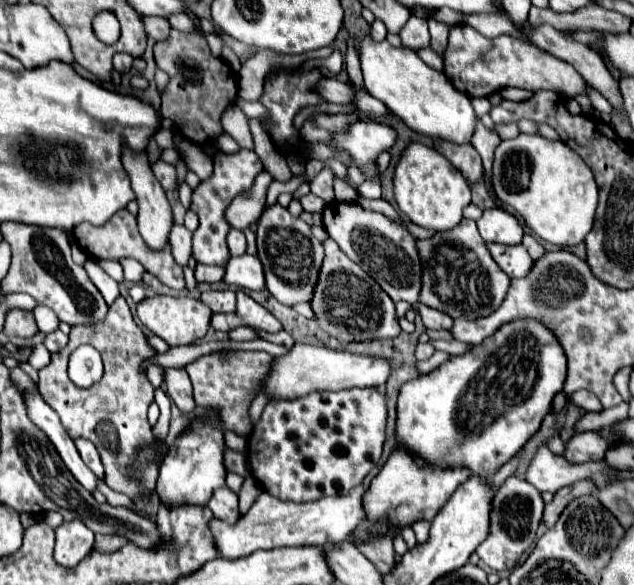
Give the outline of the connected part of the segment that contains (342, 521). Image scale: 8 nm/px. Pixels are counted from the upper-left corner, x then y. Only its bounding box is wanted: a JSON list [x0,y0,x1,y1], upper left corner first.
[208,485,364,559]

